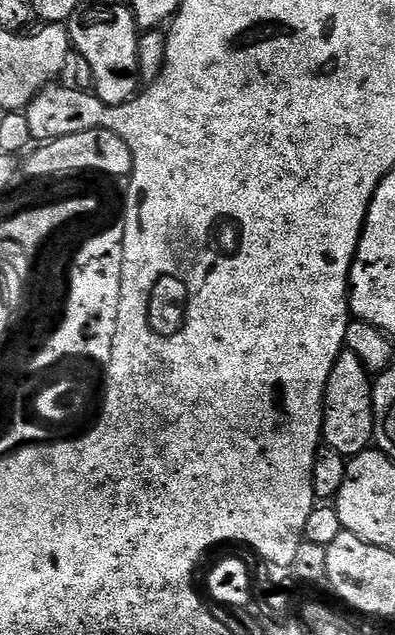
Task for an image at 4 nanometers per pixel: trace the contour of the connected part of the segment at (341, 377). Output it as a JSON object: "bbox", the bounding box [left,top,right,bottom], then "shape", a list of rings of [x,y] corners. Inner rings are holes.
{"bbox":[321,350,375,458],"shape":[[[348,350],[338,352],[325,387],[321,414],[321,438],[324,447],[346,458],[370,451],[375,440],[375,384],[371,374]]]}

